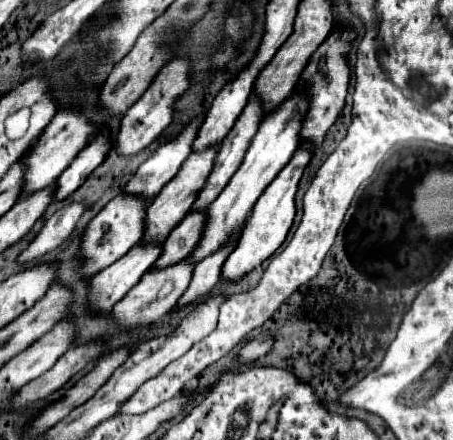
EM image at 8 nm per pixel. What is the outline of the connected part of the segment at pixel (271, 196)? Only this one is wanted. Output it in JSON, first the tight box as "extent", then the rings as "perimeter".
{"extent":[223,140,313,280],"perimeter":[[[303,140],[299,144],[299,148],[295,150],[291,162],[277,174],[277,178],[271,182],[271,186],[267,186],[267,190],[261,194],[261,198],[257,200],[257,204],[253,206],[251,218],[245,222],[243,232],[239,236],[239,244],[233,250],[233,254],[229,254],[225,266],[223,266],[223,278],[227,280],[237,280],[243,274],[251,272],[255,266],[259,266],[265,258],[273,256],[273,252],[283,244],[291,224],[293,224],[293,216],[295,216],[295,192],[297,192],[297,184],[301,180],[301,174],[305,170],[305,166],[309,164],[313,152],[311,152],[311,142]]]}

